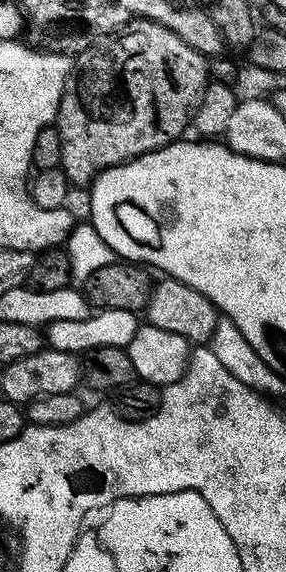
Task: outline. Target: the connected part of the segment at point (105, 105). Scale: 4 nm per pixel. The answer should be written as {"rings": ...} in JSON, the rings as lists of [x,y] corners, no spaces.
{"rings":[[[135,18],[125,28],[111,33],[109,36],[99,37],[97,40],[99,42],[95,46],[88,47],[78,59],[76,57],[73,59],[70,76],[66,79],[66,87],[58,105],[56,125],[60,132],[60,144],[62,145],[62,165],[60,169],[66,173],[66,179],[74,188],[78,188],[78,186],[89,187],[95,177],[101,174],[102,171],[107,170],[108,167],[129,162],[131,158],[138,158],[141,154],[159,150],[161,146],[167,146],[168,143],[181,139],[185,135],[182,133],[185,132],[186,126],[188,130],[191,125],[194,107],[202,99],[202,94],[212,81],[210,62],[207,55],[201,54],[196,48],[186,44],[176,32],[164,28],[164,24],[159,22],[153,22],[147,18]]]}

